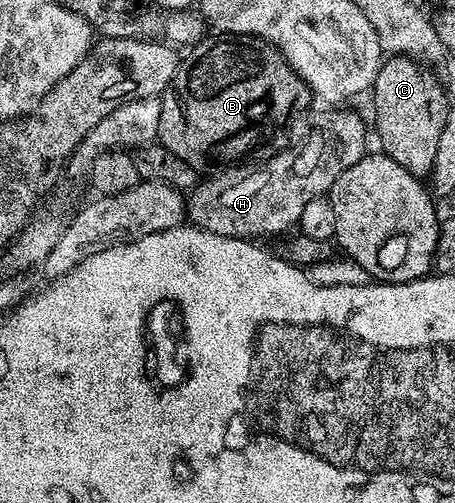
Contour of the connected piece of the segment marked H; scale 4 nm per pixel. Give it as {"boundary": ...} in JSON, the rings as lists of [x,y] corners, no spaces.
{"boundary":[[[325,110],[329,112],[310,111],[307,116],[309,120],[309,129],[302,134],[301,140],[294,142],[290,148],[285,148],[282,152],[274,154],[270,160],[265,160],[262,164],[257,164],[254,168],[249,168],[246,172],[237,172],[234,176],[217,176],[214,180],[202,179],[197,187],[192,189],[187,196],[187,220],[194,228],[205,228],[211,234],[223,234],[230,236],[236,240],[253,240],[254,238],[261,238],[257,236],[277,236],[280,232],[285,232],[289,227],[296,225],[301,219],[304,208],[307,207],[307,202],[311,202],[315,198],[325,196],[329,188],[335,182],[335,178],[339,178],[339,174],[343,174],[343,170],[351,170],[351,166],[355,166],[355,162],[359,162],[367,155],[367,148],[365,148],[365,124],[361,121],[361,116],[357,112],[337,112],[341,110]]]}

